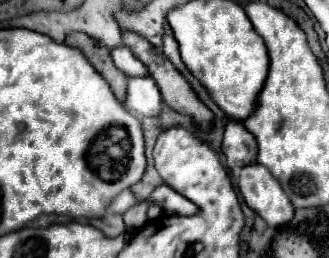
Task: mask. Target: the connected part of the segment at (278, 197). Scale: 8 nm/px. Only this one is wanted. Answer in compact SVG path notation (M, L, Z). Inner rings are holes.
M262 164L244 166L240 172L240 192L246 204L272 228L280 228L294 216L294 206L278 180Z

